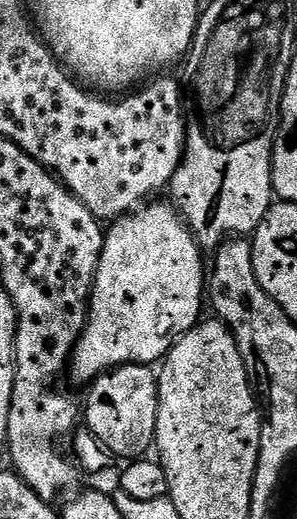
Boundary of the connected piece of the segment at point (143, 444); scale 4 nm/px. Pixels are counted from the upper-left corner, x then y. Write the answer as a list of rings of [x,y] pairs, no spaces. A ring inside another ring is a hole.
[[[148,364],[118,366],[115,370],[101,374],[87,390],[88,403],[83,403],[82,418],[88,431],[117,459],[145,457],[153,449],[156,440],[160,403],[157,371]]]

